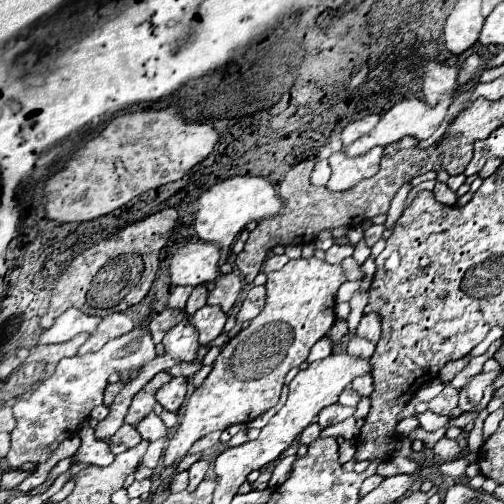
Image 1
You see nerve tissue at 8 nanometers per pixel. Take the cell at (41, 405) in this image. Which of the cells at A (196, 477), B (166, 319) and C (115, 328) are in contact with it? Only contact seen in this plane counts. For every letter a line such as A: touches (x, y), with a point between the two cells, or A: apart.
A: apart
B: touches (150, 334)
C: touches (104, 343)

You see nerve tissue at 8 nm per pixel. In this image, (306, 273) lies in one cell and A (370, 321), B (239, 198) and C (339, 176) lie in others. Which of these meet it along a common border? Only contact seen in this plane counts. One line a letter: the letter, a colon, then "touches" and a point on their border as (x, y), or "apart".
A: apart
B: apart
C: apart

